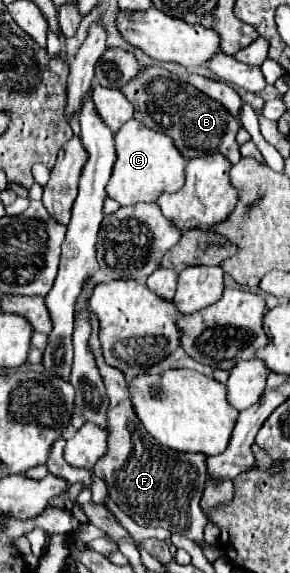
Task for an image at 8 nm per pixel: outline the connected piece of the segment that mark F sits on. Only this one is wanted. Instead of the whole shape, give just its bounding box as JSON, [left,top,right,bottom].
[89,311,207,543]

